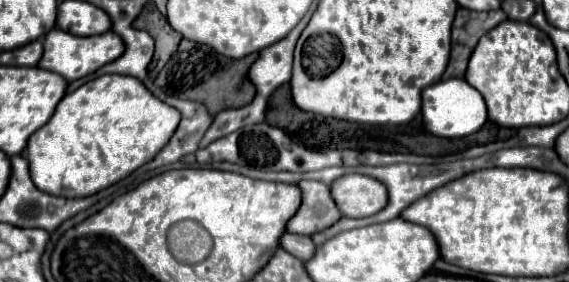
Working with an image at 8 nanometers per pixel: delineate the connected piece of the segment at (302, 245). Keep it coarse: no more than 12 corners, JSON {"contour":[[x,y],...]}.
{"contour":[[285,233],[279,247],[301,261],[315,253],[309,237]]}

